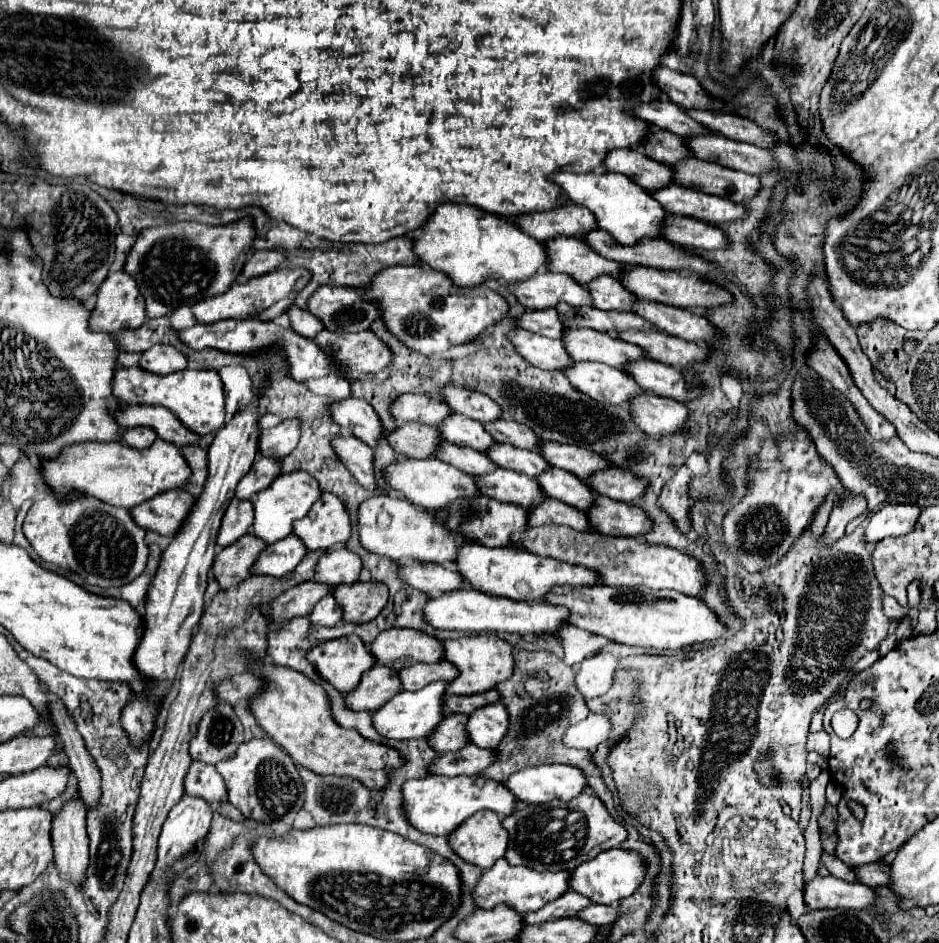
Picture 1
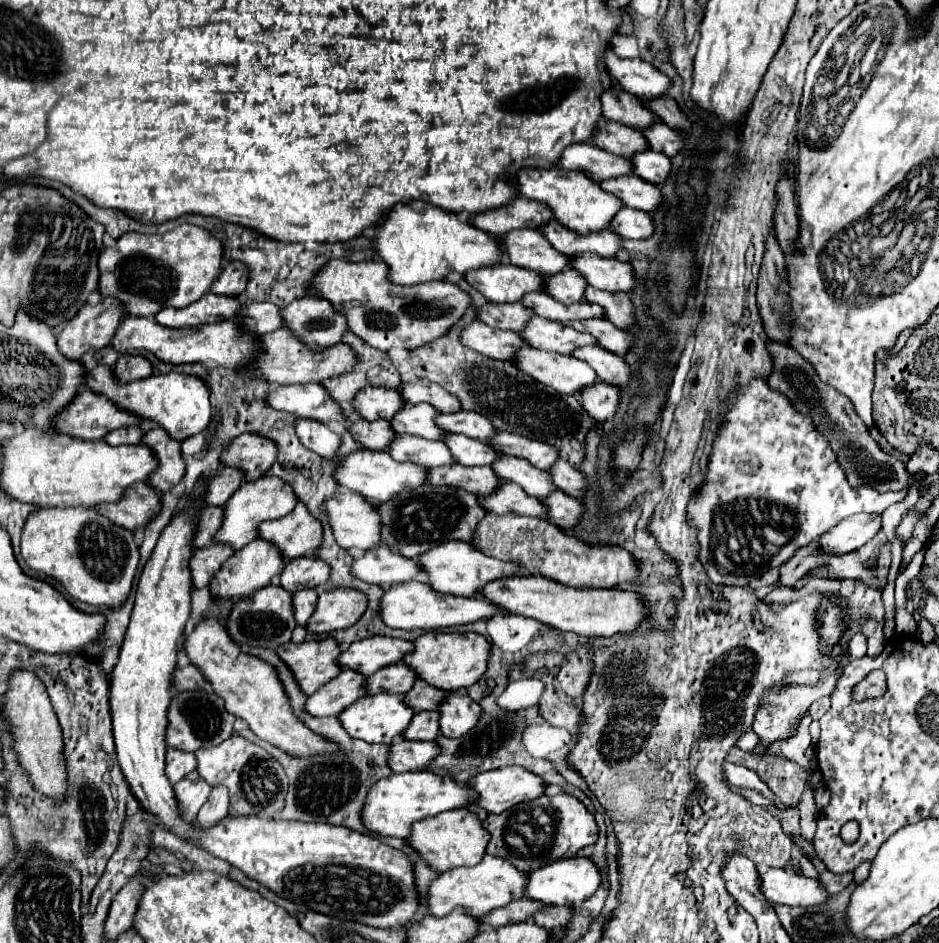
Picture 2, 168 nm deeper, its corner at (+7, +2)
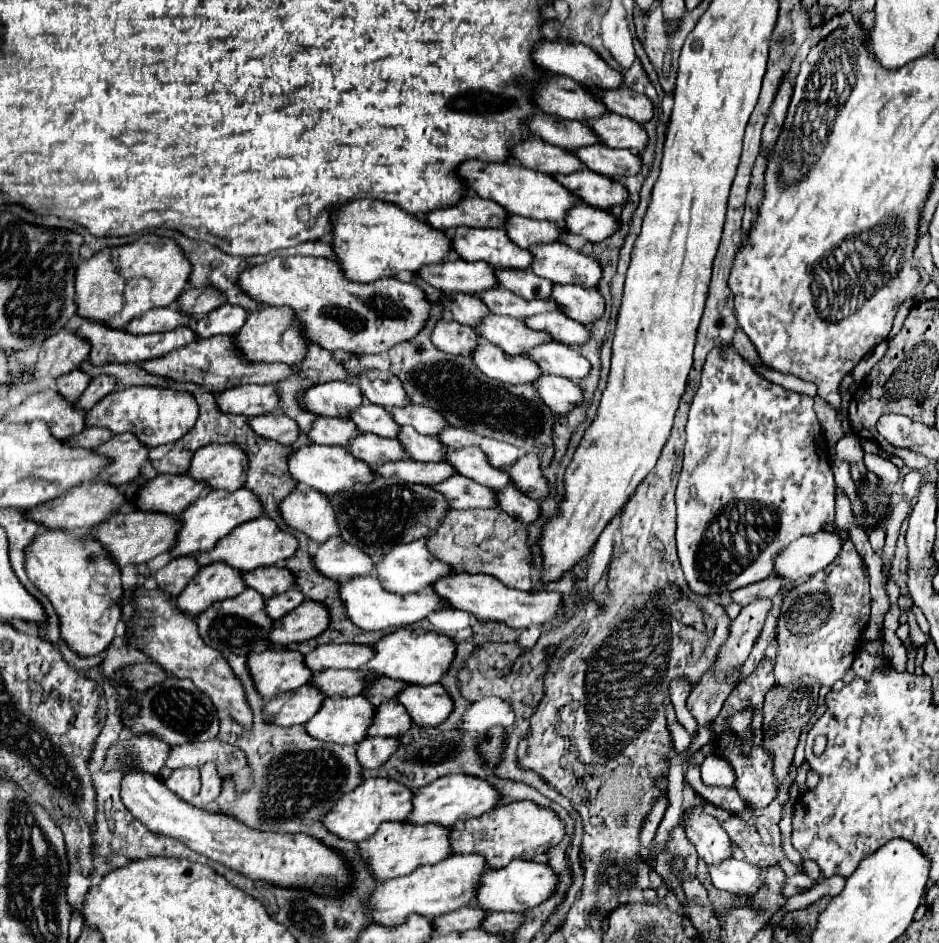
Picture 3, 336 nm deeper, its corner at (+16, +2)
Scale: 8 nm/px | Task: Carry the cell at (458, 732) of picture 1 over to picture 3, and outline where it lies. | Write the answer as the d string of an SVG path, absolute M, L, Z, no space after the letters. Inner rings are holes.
M390 701L390 703L382 703L380 707L376 707L376 715L374 715L374 723L368 729L370 737L400 737L404 733L408 733L408 727L412 727L412 717L408 715L408 711L404 711L404 707L400 707L400 703Z

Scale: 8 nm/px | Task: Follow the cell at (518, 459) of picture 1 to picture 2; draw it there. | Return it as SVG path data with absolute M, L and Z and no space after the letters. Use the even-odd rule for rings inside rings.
M445 433L441 441L447 445L455 463L459 465L489 465L497 457L493 447L487 447L487 443L469 439L461 433Z

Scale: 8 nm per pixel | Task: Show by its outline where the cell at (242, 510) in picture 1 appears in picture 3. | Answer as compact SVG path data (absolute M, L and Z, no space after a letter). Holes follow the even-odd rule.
M132 511L112 515L102 525L98 525L98 529L92 535L110 551L114 561L120 567L124 567L128 563L146 563L164 551L172 551L178 539L178 531L180 531L178 517L154 511Z

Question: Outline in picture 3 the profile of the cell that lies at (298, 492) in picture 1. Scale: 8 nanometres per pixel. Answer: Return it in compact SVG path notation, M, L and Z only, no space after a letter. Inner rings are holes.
M242 487L234 493L208 489L204 495L198 497L198 501L194 505L190 505L186 511L182 511L182 515L180 515L182 529L180 529L178 543L172 549L172 555L180 557L180 555L196 555L196 553L210 551L234 527L238 527L244 521L252 521L256 517L262 517L262 515L264 515L264 507L260 507L260 499L256 499L256 495L252 495L252 491L248 491L246 487Z

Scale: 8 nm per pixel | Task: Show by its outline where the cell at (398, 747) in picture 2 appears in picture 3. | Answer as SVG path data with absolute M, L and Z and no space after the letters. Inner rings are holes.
M366 737L358 745L356 755L364 769L374 769L382 767L392 757L392 751L396 751L396 747L400 747L400 741L394 737Z

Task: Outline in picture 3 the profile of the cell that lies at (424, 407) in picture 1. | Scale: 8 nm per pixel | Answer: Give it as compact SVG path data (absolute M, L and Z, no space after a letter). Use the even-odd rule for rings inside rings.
M348 381L318 383L300 395L300 405L322 417L328 413L352 413L362 403L364 395L360 395L360 387Z

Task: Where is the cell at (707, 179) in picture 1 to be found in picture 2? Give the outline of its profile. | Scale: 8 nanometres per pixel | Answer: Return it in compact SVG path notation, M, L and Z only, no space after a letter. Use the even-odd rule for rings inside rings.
M641 151L631 159L633 175L641 177L647 183L663 183L671 171L671 161L663 153L657 155L655 151Z

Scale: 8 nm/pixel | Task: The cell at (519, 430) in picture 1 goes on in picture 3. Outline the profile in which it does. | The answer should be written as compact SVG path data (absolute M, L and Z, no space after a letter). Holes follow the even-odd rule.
M420 405L394 407L392 415L396 423L412 425L418 433L424 433L424 435L440 435L440 431L448 427L448 421L444 421L444 415L440 415L440 411L432 411L430 407L420 407Z

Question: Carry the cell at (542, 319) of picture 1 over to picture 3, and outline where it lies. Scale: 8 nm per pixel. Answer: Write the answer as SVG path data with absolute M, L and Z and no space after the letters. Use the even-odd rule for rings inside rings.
M466 293L444 295L442 301L444 301L444 307L452 311L454 321L458 321L462 325L476 327L476 323L480 323L480 319L484 319L484 315L490 315L488 307L484 307L484 303L474 295L466 295Z

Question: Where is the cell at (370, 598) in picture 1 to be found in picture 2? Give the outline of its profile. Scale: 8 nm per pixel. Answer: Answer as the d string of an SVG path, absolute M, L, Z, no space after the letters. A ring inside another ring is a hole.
M329 589L319 595L315 613L309 617L307 633L329 633L335 629L347 629L359 621L365 613L365 595L361 591Z

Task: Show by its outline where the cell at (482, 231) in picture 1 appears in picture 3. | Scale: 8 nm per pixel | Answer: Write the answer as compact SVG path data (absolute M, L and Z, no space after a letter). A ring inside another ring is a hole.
M360 199L342 205L334 217L334 251L340 267L350 281L372 283L384 277L396 277L400 271L418 273L420 267L442 263L452 251L452 239L428 227L422 219L400 211L392 203L380 203L376 199Z

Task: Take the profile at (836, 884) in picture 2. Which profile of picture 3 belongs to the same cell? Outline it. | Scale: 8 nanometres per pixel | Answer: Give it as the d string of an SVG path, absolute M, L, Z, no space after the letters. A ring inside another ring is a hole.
M798 873L798 875L786 879L784 895L786 895L786 897L792 897L792 895L796 895L796 893L802 893L802 891L806 891L806 889L812 889L812 885L814 885L814 881L812 881L808 875Z

